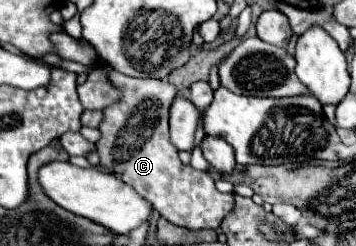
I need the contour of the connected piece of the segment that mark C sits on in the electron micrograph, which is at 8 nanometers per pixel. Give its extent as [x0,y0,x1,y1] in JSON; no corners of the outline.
[49,30,233,230]

